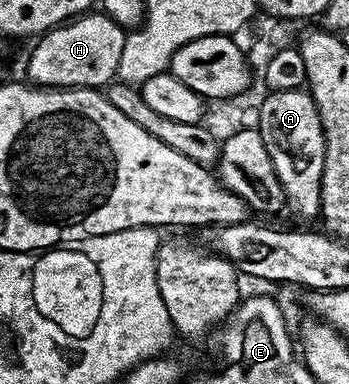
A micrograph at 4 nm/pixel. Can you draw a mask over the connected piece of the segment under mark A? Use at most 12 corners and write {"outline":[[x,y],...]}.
{"outline":[[304,88],[259,101],[288,208],[321,211],[325,132]]}

